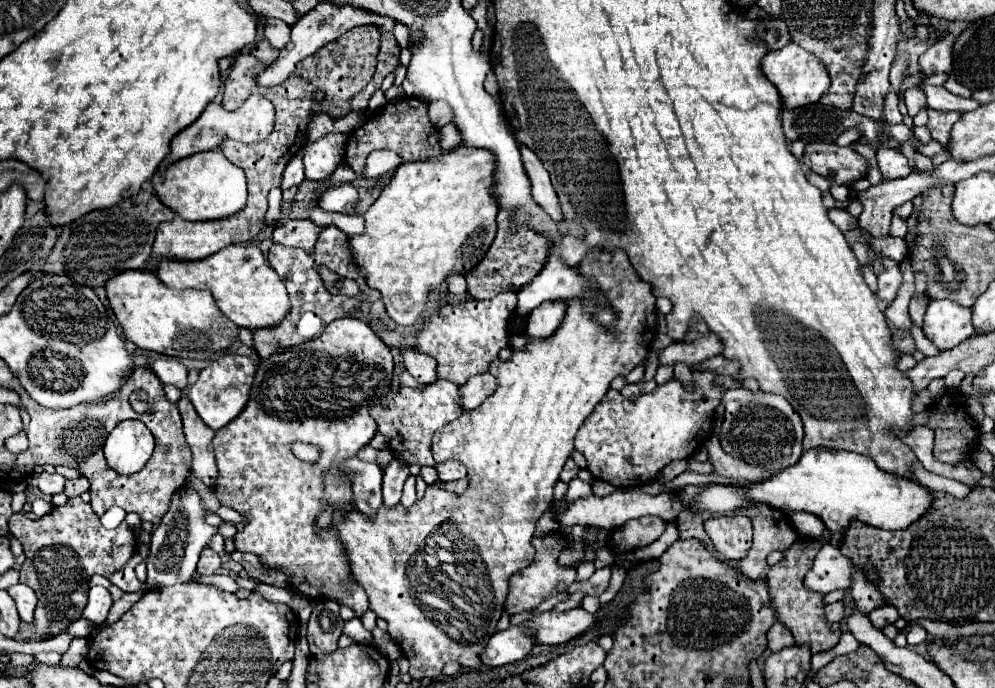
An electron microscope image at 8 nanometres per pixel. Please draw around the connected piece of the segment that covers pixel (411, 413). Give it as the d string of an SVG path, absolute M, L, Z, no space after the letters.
M436 380L434 384L424 386L424 388L400 386L396 394L392 394L392 396L390 396L390 392L386 394L386 398L372 412L372 418L376 420L378 432L388 440L388 446L398 460L402 460L406 464L432 466L432 468L436 468L440 481L450 482L466 477L466 467L459 461L453 461L453 465L447 462L440 464L434 462L430 444L432 444L432 436L438 428L446 426L448 422L456 420L462 414L462 408L458 402L460 402L458 386L448 380Z

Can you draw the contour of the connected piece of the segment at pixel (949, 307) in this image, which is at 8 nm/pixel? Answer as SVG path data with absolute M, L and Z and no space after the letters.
M932 300L928 304L928 310L924 314L924 324L922 324L922 330L926 334L926 338L940 350L952 350L954 346L958 346L960 342L964 342L966 338L970 338L974 334L974 328L972 328L972 320L970 320L972 312L964 306L958 306L956 302L952 300Z

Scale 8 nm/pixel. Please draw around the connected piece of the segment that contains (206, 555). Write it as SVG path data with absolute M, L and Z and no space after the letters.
M204 548L198 562L198 574L214 574L218 568L220 568L220 556L214 550Z

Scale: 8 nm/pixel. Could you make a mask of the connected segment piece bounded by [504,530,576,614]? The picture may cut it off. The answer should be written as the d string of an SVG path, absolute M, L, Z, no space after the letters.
M560 530L550 532L542 538L534 536L532 546L536 548L534 562L528 568L516 572L516 576L512 576L512 580L508 580L508 596L506 596L506 604L504 604L504 610L508 614L536 608L542 600L564 592L566 586L572 584L576 578L576 568L560 568L560 564L556 564L556 560L560 558L560 552L564 550L564 534Z

